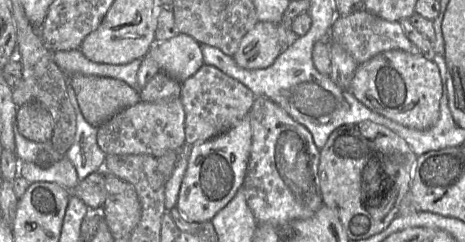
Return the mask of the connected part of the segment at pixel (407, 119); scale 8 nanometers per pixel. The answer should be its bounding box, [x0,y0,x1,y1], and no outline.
[350,50,442,130]

